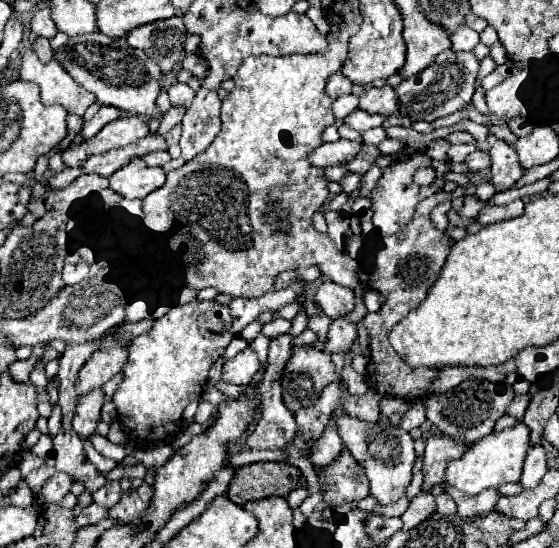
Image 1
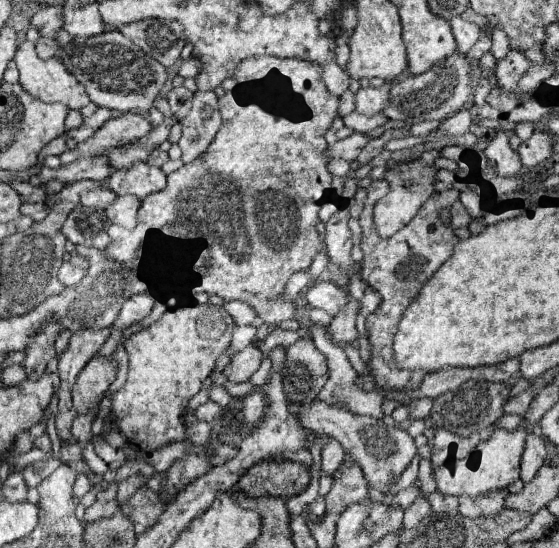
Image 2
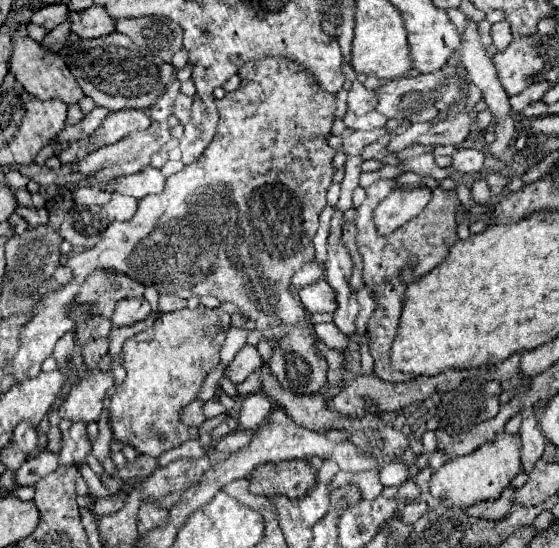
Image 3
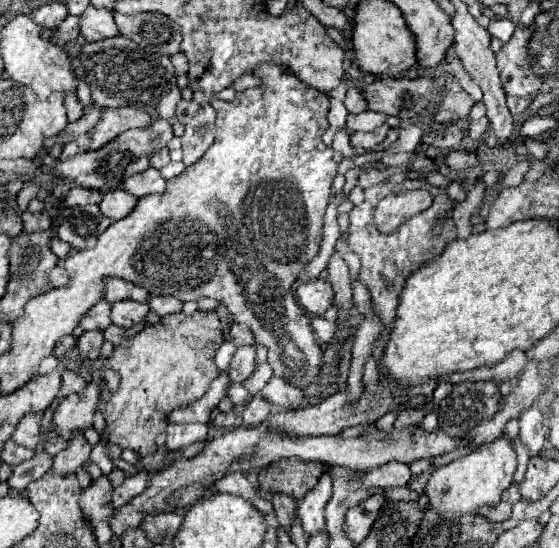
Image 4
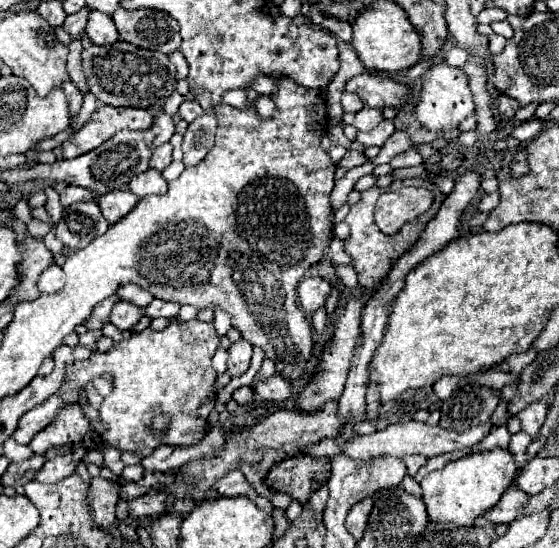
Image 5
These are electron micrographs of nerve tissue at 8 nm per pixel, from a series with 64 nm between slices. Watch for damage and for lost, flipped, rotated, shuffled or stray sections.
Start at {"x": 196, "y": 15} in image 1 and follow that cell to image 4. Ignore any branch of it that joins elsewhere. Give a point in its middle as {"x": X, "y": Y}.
{"x": 227, "y": 33}

